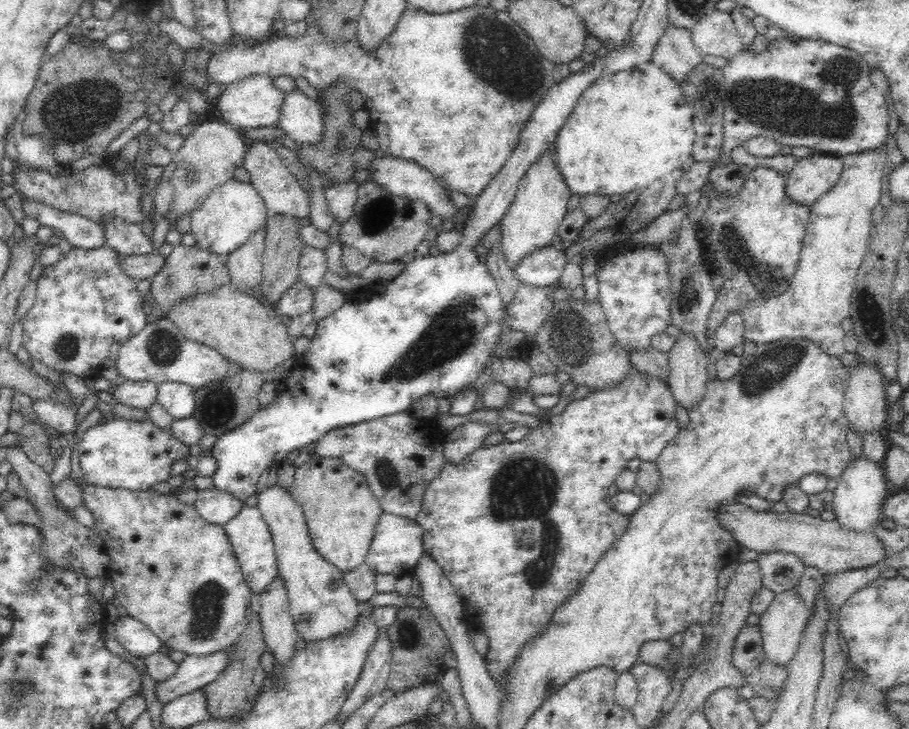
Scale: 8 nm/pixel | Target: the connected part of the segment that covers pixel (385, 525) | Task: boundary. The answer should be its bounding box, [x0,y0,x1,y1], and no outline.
[365,512,424,577]

